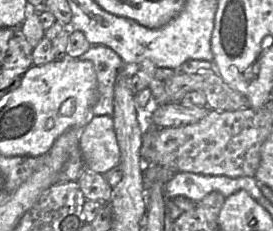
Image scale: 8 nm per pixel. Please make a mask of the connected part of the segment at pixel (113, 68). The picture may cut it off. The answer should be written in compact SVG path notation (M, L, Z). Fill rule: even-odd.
M91 45L78 58L91 61L97 75L98 98L92 108L92 115L113 116L114 88L117 77L120 72L124 71L124 73L130 74L131 79L134 68L127 66L115 51L104 45Z

